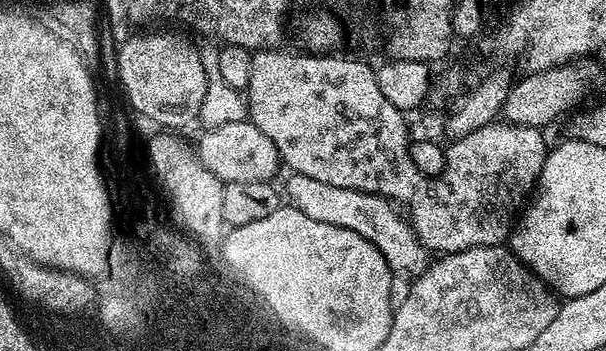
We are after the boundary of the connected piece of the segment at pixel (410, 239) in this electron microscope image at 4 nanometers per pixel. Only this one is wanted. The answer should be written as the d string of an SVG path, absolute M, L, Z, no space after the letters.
M290 174L285 183L284 194L289 194L288 202L298 207L311 221L324 221L327 225L339 225L341 229L351 229L359 237L367 237L383 253L390 271L416 277L429 268L430 252L426 251L419 237L413 232L408 218L399 210L397 204L382 195L363 193L359 189L339 189L339 185L327 185L324 181L315 181L315 177Z

